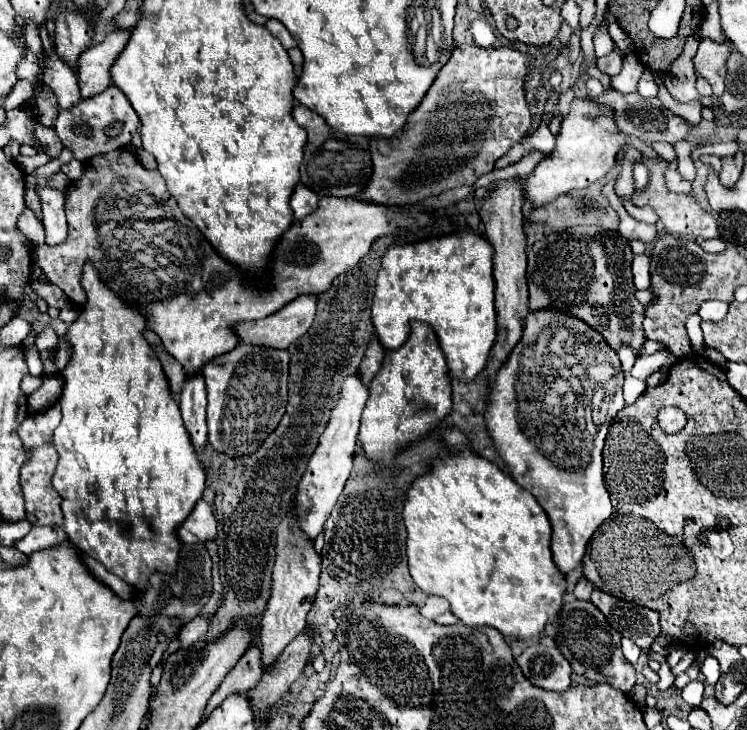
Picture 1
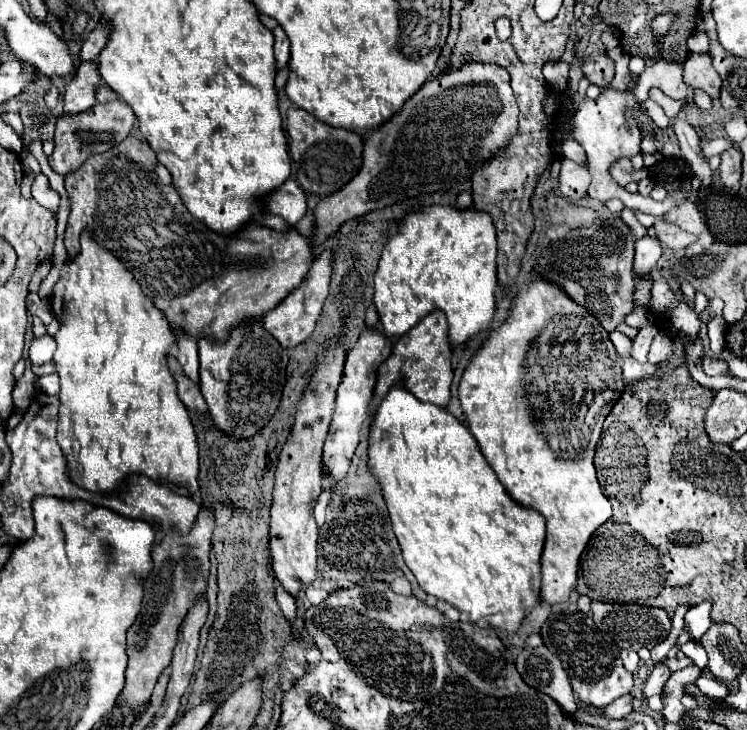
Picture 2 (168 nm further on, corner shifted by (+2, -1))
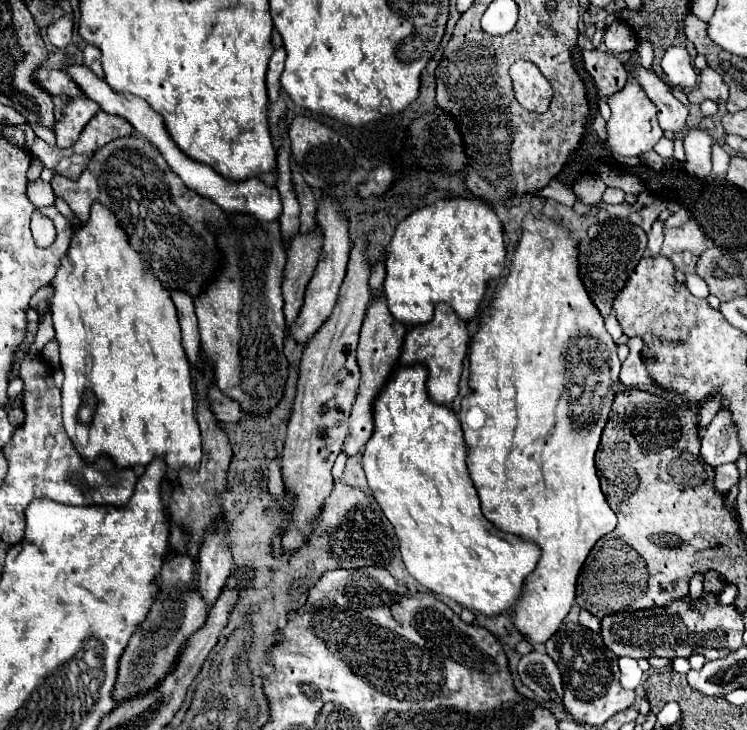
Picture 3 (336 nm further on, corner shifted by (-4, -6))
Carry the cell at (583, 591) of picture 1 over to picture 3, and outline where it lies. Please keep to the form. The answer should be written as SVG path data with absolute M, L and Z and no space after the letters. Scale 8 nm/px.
M584 608L580 610L580 624L586 626L586 628L590 628L590 630L596 630L596 632L600 628L600 620L594 614L590 614L588 610L584 610Z

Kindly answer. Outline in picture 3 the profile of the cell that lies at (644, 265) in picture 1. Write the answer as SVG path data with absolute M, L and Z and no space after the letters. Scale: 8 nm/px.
M654 222L652 230L648 232L648 254L650 256L658 256L660 254L660 248L662 248L662 230L664 230L664 224L662 222Z

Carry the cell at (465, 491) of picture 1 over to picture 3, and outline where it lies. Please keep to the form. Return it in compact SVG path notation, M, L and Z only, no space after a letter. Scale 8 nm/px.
M412 364L412 366L400 366L396 368L396 372L392 374L392 380L388 380L388 388L384 388L384 392L380 392L380 396L376 398L376 428L374 428L374 434L372 438L368 440L366 444L366 450L364 450L364 472L366 472L366 478L368 478L368 486L376 498L376 502L380 504L380 508L384 510L386 518L390 520L390 524L394 526L396 530L396 536L398 536L398 542L400 542L400 552L402 552L402 560L408 568L408 572L422 584L426 586L428 590L432 590L434 594L438 596L446 596L458 604L462 604L464 608L468 610L476 610L484 616L500 616L504 612L510 612L514 610L514 606L518 604L520 596L522 596L522 590L524 590L524 582L528 578L528 574L534 572L538 560L540 560L540 546L536 542L530 542L530 540L524 540L516 534L510 534L510 532L504 532L500 528L496 528L494 524L490 524L486 520L486 516L482 514L482 508L480 508L480 498L478 498L478 492L474 488L474 482L470 478L470 472L468 472L468 464L466 464L466 458L468 458L468 446L466 446L466 440L464 440L464 432L462 432L462 426L460 426L460 420L456 418L456 414L448 408L448 406L440 406L440 404L434 404L428 396L426 396L426 376L428 372L424 370L424 366L420 364Z

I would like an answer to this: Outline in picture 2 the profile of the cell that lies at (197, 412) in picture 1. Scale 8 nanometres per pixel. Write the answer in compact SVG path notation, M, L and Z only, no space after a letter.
M182 331L174 333L176 339L178 339L178 361L184 369L184 373L192 379L192 381L198 381L198 369L200 369L200 363L198 363L198 345L194 343L194 339L186 339L186 335L182 335Z

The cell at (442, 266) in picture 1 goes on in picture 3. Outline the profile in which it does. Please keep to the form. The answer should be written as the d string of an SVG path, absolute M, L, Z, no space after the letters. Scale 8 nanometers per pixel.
M462 196L450 200L436 200L432 206L424 206L412 212L396 226L386 258L384 296L388 300L388 310L398 322L406 326L420 326L432 318L434 306L438 302L446 302L460 316L460 320L474 320L486 296L488 282L502 276L504 262L504 230L496 212L486 202L478 198L468 200Z

